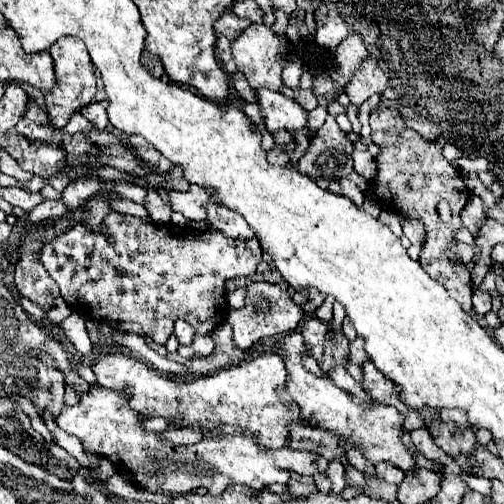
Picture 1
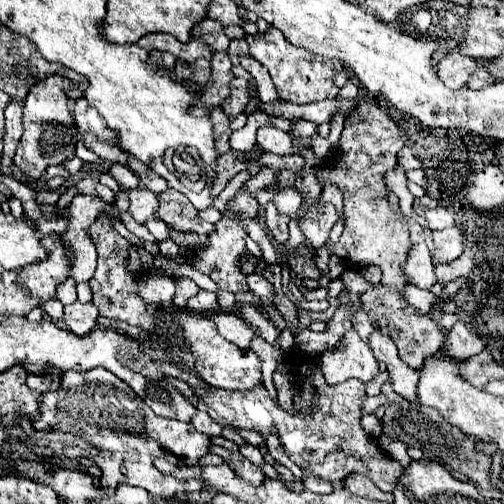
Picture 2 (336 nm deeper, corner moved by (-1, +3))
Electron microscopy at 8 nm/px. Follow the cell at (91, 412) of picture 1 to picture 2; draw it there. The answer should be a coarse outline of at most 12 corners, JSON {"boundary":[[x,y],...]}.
{"boundary":[[106,369],[64,373],[42,395],[38,431],[108,453],[118,483],[158,499],[202,489],[162,477],[210,453],[192,423],[156,415]]}

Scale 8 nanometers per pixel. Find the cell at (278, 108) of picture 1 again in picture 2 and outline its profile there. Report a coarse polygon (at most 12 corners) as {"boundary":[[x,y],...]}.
{"boundary":[[234,79],[230,99],[222,103],[228,117],[244,113],[250,101],[248,83]]}

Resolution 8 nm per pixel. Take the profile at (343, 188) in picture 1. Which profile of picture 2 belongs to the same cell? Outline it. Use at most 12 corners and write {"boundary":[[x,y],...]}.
{"boundary":[[332,203],[322,213],[310,211],[300,219],[300,229],[314,249],[328,239],[338,221]]}

